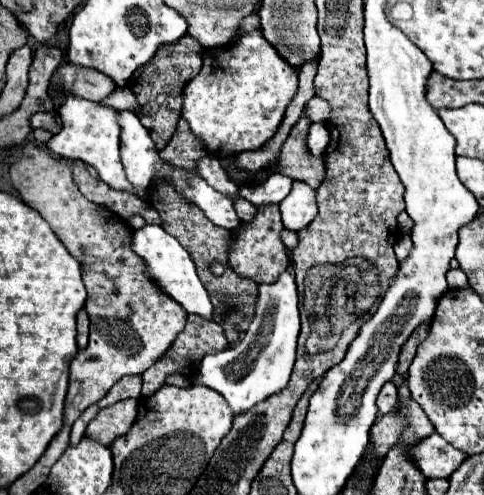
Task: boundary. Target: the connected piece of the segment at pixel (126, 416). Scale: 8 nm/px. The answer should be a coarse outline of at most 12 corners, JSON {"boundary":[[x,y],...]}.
{"boundary":[[119,400],[89,422],[85,436],[111,446],[137,418],[137,400]]}

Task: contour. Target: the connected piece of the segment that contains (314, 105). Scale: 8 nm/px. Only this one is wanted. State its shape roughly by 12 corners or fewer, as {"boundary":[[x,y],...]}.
{"boundary":[[319,96],[311,98],[305,114],[313,122],[327,122],[331,106]]}

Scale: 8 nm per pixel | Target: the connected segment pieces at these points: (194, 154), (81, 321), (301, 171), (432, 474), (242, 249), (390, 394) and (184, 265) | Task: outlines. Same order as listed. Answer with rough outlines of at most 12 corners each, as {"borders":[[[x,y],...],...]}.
{"borders":[[[179,120],[163,158],[183,168],[207,156],[195,142],[187,122]],[[87,312],[77,314],[77,346],[83,350],[89,340]],[[301,114],[283,144],[281,174],[317,188],[323,156],[307,148],[311,120]],[[437,432],[413,446],[425,478],[449,478],[465,454]],[[277,206],[231,230],[229,268],[273,284],[289,268]],[[395,384],[381,388],[377,396],[379,414],[389,414],[397,406]],[[161,226],[133,232],[151,278],[189,314],[213,304],[189,252]]]}

